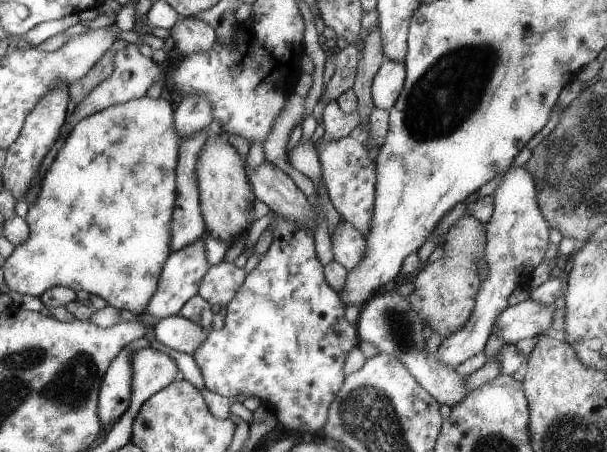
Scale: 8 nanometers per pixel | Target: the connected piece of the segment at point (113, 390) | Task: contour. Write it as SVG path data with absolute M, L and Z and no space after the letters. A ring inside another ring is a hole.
M124 346L114 356L114 359L110 362L102 376L97 395L97 416L101 427L110 423L112 419L116 421L128 407L131 398L131 353L134 352L131 352L129 348Z

